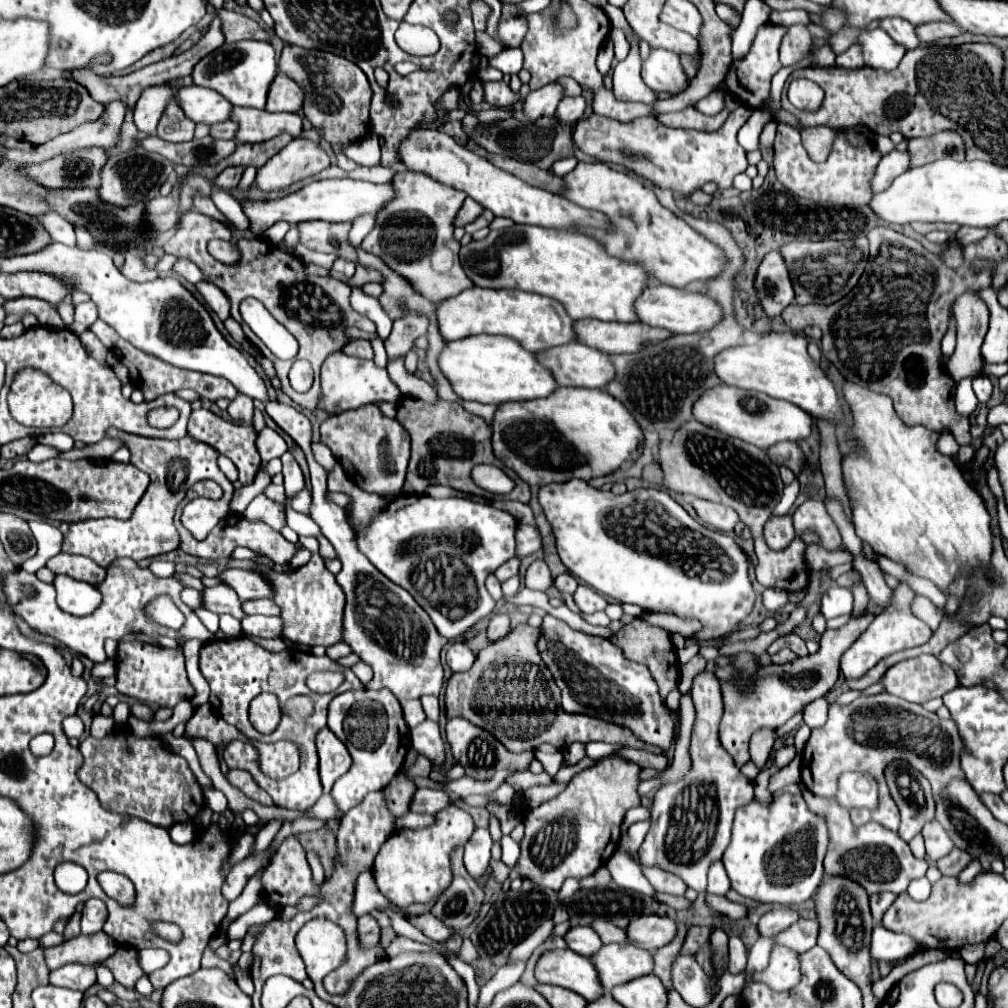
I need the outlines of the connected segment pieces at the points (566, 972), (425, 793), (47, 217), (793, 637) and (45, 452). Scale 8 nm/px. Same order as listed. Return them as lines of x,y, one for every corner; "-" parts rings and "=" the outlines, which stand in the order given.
571,949
543,951
535,965
535,979
537,983
571,989
587,1001
603,995
603,987
591,959
577,955
=
417,789
415,799
411,799
413,813
435,815
437,811
445,809
447,805
449,805
449,795
445,791
437,791
437,789
=
47,212
36,217
42,226
49,232
53,241
75,246
76,235
71,224
55,212
=
794,633
774,641
767,649
769,655
773,655
782,648
791,649
798,657
804,657
809,654
805,641
=
36,444
28,453
27,458
35,463
40,463
45,460
58,457
60,451
56,450
53,447
43,445
43,444

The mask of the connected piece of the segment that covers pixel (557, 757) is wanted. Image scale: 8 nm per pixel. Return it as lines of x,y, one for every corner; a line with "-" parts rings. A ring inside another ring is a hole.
541,745
537,751
535,751
537,759
543,763
545,771
550,776
555,776
555,773
559,771
561,767
561,761
563,761
563,753
559,749
555,749
553,745

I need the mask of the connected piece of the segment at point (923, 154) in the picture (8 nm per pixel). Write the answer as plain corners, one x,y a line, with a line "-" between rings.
941,131
931,137
911,139
909,153
911,153
911,167
919,167
919,165
925,165
937,159
945,159
945,157
963,161
965,143
961,135
955,135
955,131

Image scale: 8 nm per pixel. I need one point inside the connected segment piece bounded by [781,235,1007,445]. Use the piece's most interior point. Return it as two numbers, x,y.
886,334

